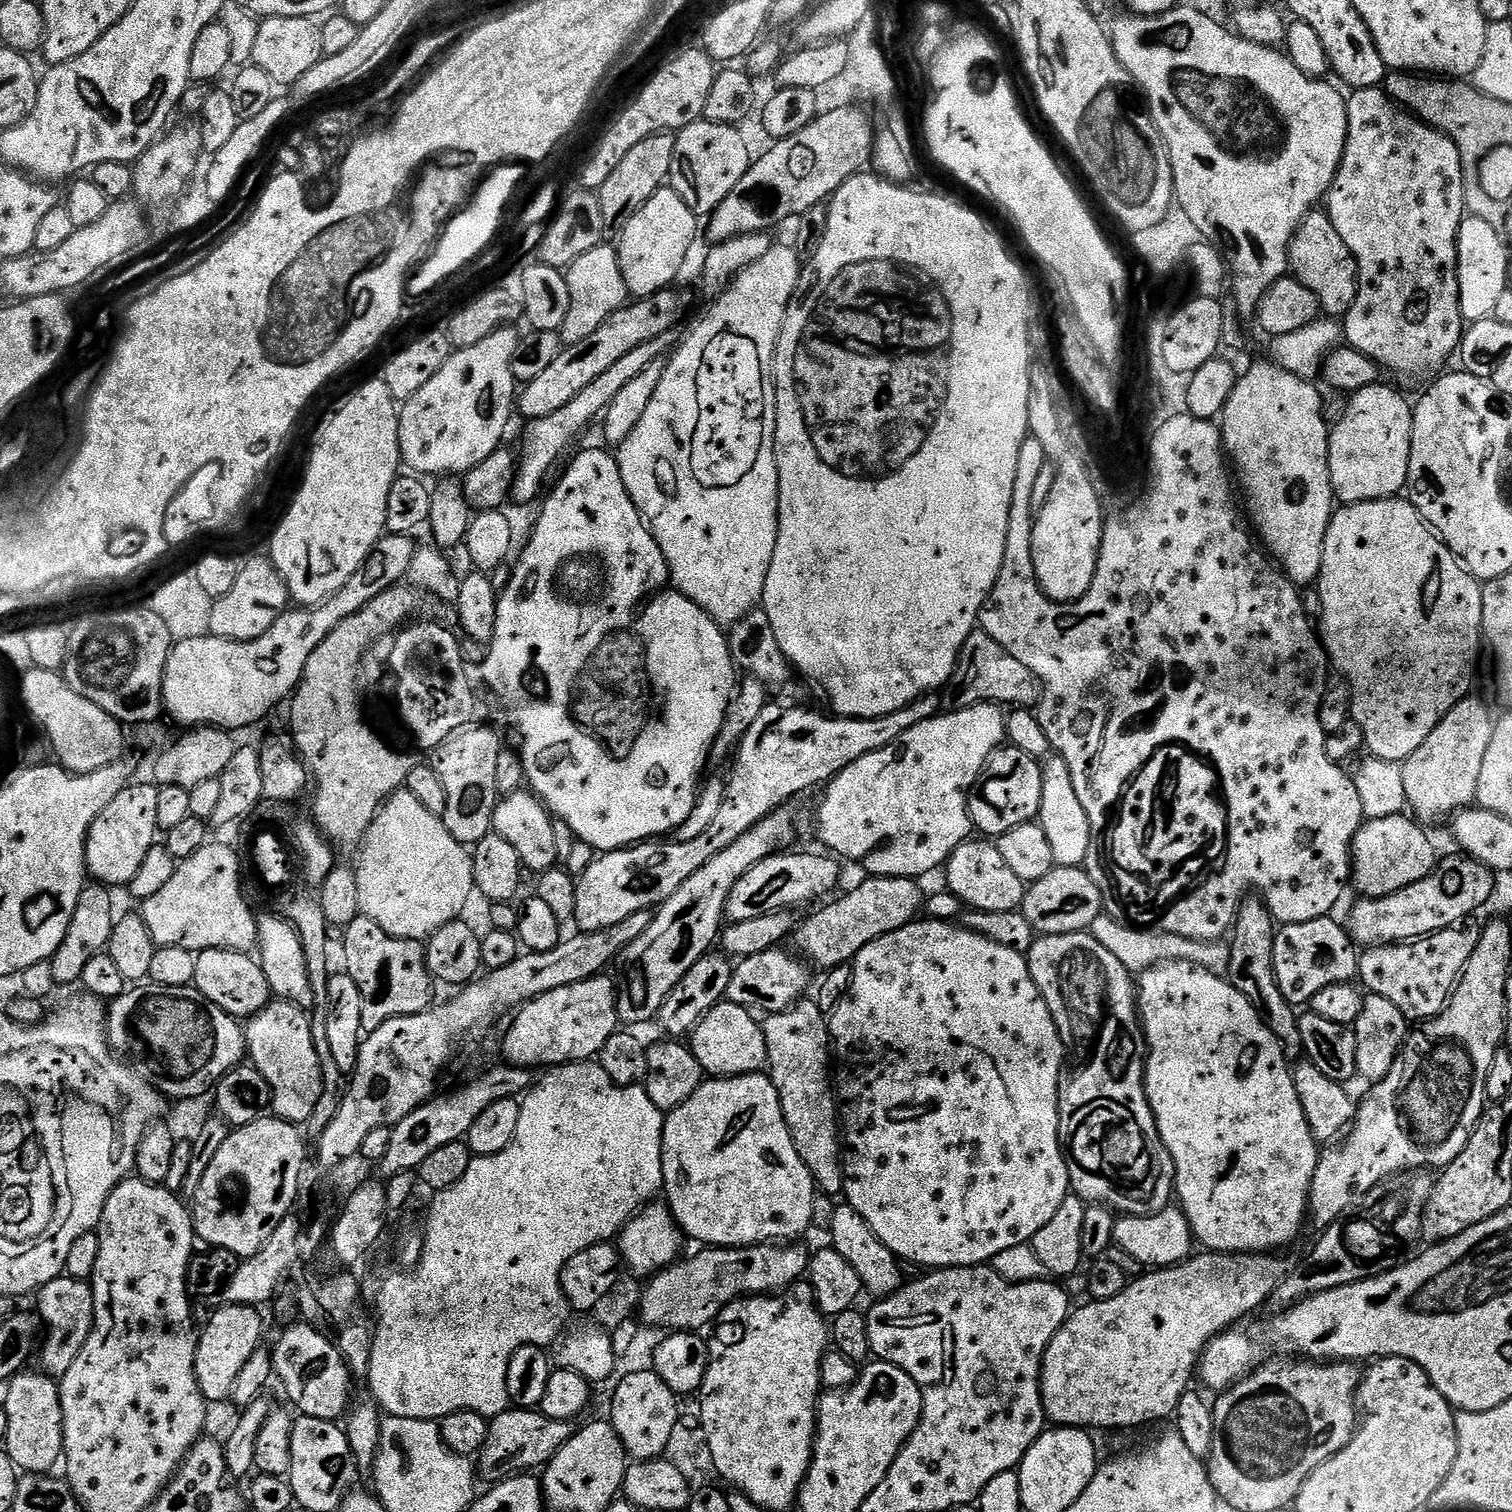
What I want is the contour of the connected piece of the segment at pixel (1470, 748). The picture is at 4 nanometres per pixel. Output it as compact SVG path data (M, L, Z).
M1469 694L1444 715L1434 730L1430 730L1430 738L1403 760L1401 770L1407 807L1417 821L1451 817L1475 801L1482 758L1486 758L1486 746L1490 746L1493 731L1491 710L1476 694Z

